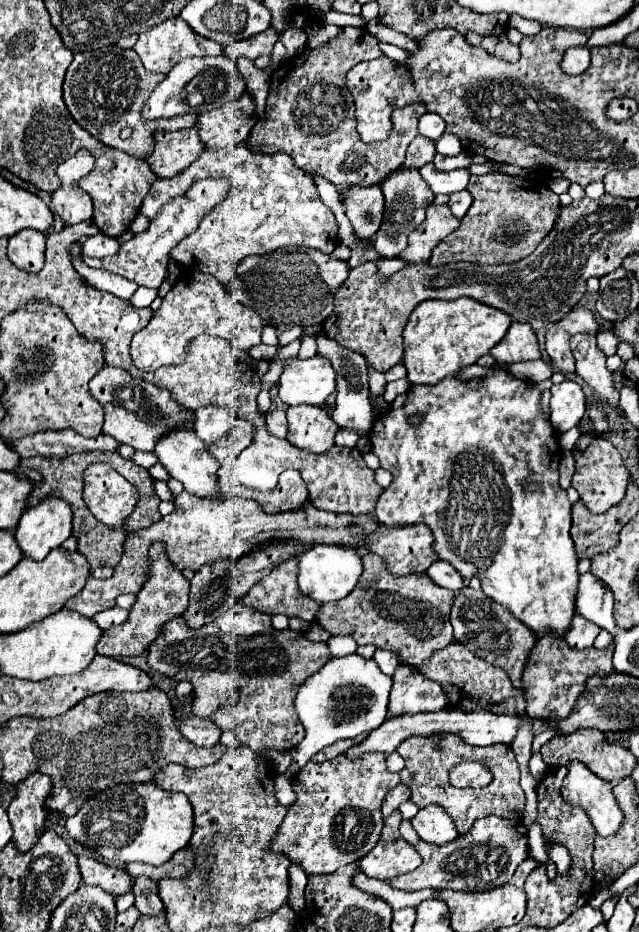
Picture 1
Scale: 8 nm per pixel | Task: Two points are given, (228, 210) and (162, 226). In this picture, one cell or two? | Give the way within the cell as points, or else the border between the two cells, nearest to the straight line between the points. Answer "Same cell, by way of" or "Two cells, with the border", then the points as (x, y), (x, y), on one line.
Two cells, with the border (229, 191), (223, 202), (215, 205), (201, 219), (200, 225), (195, 231), (177, 243)

